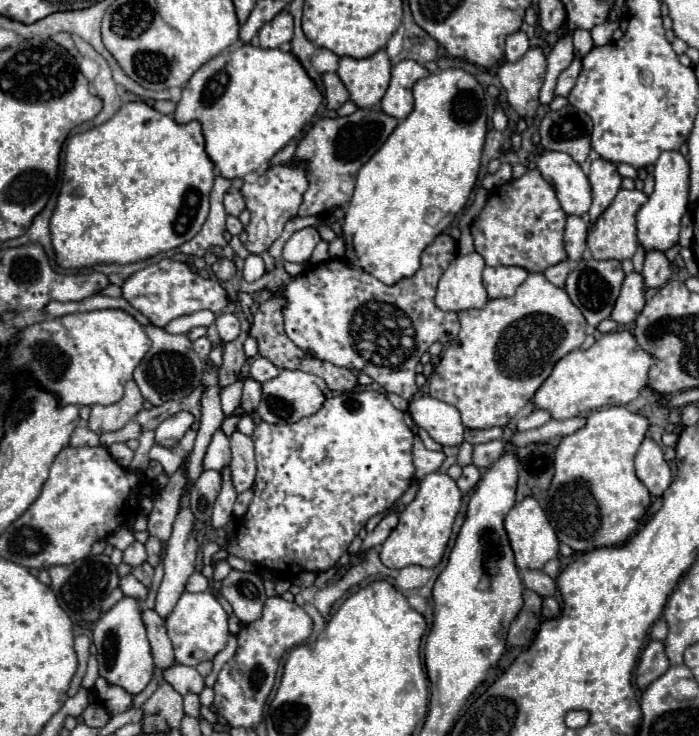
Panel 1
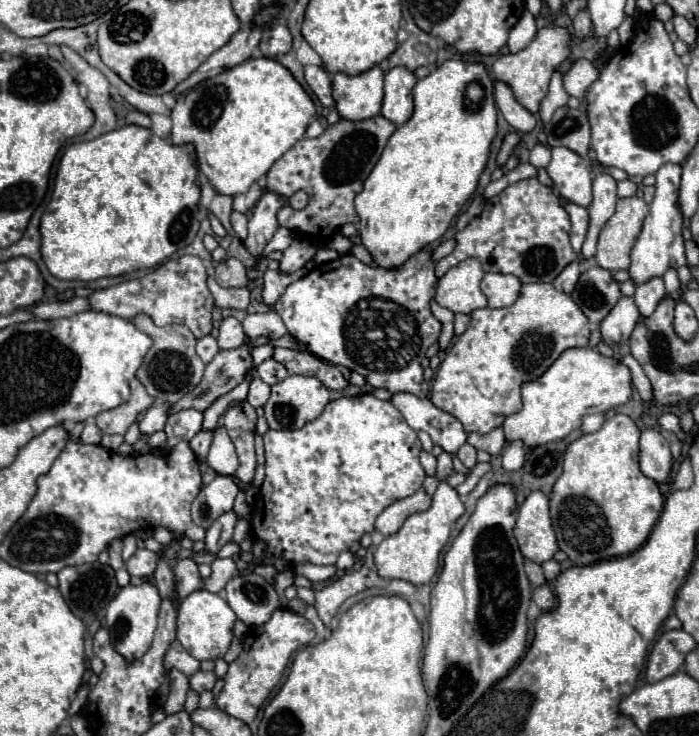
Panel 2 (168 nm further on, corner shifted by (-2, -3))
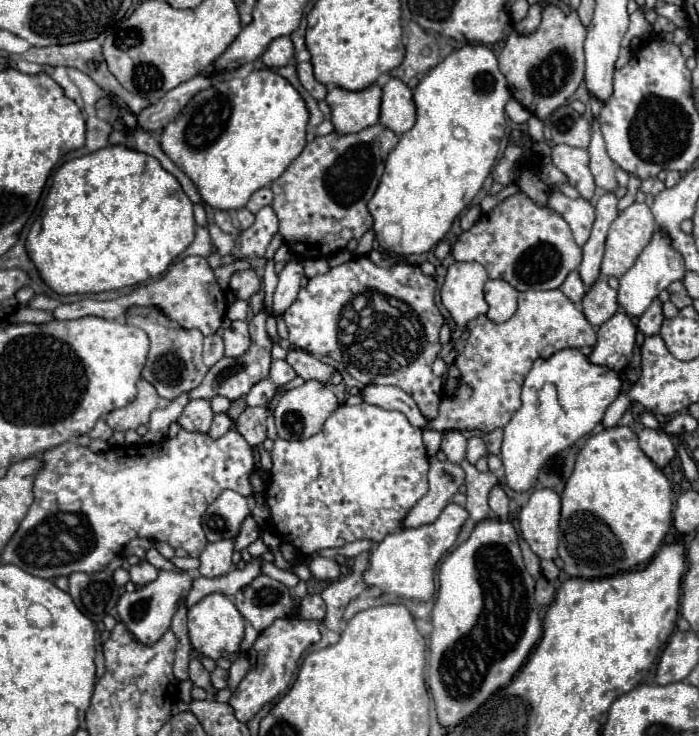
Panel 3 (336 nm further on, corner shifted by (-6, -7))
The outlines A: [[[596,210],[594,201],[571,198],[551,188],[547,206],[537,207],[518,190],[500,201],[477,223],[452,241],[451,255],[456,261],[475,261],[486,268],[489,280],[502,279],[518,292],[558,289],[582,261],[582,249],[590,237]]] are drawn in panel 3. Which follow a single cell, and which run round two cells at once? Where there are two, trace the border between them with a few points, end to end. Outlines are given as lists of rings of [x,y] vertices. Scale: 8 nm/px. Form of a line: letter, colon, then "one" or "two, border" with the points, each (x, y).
A: two, border (547, 206), (567, 224), (572, 238), (580, 246)

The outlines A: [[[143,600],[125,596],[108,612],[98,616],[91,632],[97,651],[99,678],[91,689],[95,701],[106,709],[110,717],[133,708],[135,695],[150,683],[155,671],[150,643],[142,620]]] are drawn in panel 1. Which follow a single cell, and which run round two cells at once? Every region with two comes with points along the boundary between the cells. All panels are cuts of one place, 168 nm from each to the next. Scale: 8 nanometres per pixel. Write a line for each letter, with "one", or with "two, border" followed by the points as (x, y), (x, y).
A: two, border (100, 677), (103, 677), (109, 683), (119, 685), (134, 695)

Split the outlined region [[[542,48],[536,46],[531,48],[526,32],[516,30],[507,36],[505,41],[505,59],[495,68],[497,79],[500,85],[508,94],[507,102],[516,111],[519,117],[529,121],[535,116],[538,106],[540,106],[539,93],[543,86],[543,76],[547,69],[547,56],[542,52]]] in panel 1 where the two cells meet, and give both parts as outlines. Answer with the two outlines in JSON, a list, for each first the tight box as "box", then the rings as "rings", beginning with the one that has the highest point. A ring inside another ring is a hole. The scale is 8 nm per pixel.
[{"box":[504,30,531,62],"rings":[[[516,30],[516,32],[508,35],[506,38],[504,60],[507,62],[516,62],[516,60],[520,60],[521,56],[524,56],[529,48],[531,46],[526,32]]]},{"box":[495,48,547,121],"rings":[[[529,48],[516,62],[502,61],[495,68],[500,85],[508,94],[507,102],[519,117],[529,121],[540,106],[539,93],[547,69],[547,56],[542,48]]]}]

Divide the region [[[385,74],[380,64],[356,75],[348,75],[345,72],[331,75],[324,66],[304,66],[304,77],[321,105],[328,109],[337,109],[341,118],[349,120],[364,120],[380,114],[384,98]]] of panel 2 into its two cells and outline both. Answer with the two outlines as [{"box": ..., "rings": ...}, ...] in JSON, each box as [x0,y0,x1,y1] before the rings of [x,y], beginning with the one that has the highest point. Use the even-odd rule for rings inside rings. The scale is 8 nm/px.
[{"box":[333,64,385,120],"rings":[[[380,64],[356,75],[345,72],[333,74],[333,97],[340,117],[364,120],[380,114],[385,74]]]},{"box":[304,65,336,109],"rings":[[[315,65],[304,66],[304,77],[310,85],[310,88],[315,93],[315,96],[320,100],[321,105],[332,109],[336,103],[333,97],[331,74],[323,67]]]}]

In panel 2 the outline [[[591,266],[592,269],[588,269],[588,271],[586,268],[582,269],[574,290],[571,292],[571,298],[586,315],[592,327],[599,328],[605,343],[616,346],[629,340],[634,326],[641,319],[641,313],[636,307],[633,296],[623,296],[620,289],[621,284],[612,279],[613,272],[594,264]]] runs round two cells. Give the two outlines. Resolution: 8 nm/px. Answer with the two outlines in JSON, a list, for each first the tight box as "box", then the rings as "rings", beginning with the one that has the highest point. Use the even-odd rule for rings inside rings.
[{"box":[571,264,623,328],"rings":[[[592,264],[592,269],[582,269],[571,298],[586,315],[592,327],[597,328],[610,310],[616,306],[616,302],[623,296],[620,283],[613,277],[613,272]]]},{"box":[597,296,641,346],"rings":[[[620,296],[616,306],[610,310],[597,328],[607,345],[616,346],[629,340],[639,319],[641,319],[641,313],[636,307],[633,296]]]}]

